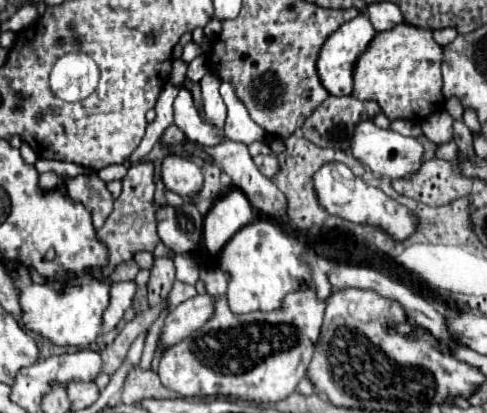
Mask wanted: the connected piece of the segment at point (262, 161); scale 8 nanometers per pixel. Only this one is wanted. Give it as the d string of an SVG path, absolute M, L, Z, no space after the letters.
M255 155L253 161L255 161L257 169L259 169L265 177L271 177L271 175L277 173L277 169L279 169L275 155Z

